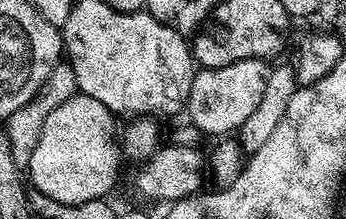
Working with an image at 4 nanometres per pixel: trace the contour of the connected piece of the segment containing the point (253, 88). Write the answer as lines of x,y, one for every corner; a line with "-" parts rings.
261,58
236,60
236,64
224,64
224,68
199,69
195,73
188,101
189,121
203,135
233,135
260,105
271,69
271,63

